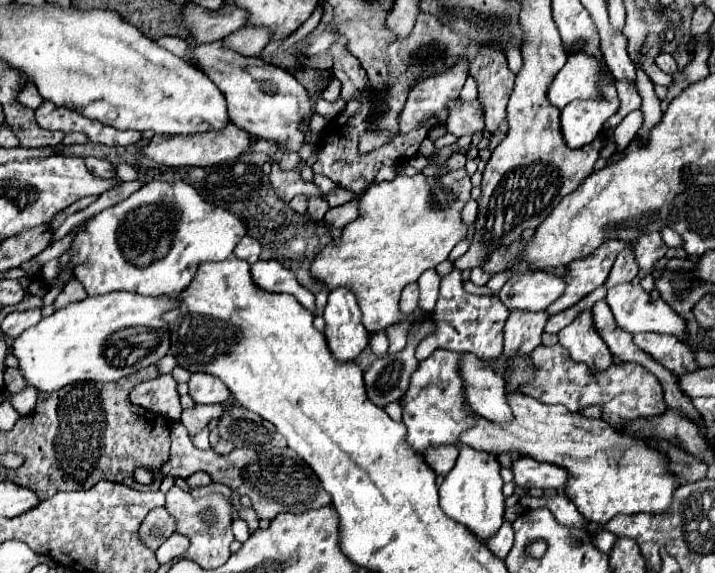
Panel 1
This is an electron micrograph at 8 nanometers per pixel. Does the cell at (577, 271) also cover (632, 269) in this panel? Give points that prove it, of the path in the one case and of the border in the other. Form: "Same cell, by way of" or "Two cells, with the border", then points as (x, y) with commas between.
Two cells, with the border (604, 285), (605, 281), (608, 279), (608, 276), (610, 275), (611, 269), (613, 268), (616, 258), (627, 249), (633, 251)

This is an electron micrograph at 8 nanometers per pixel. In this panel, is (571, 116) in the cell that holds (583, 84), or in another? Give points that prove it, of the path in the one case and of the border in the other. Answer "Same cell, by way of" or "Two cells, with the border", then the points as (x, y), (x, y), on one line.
Two cells, with the border (561, 109), (564, 109), (574, 100), (584, 101), (598, 97), (597, 85), (601, 71), (605, 69)

